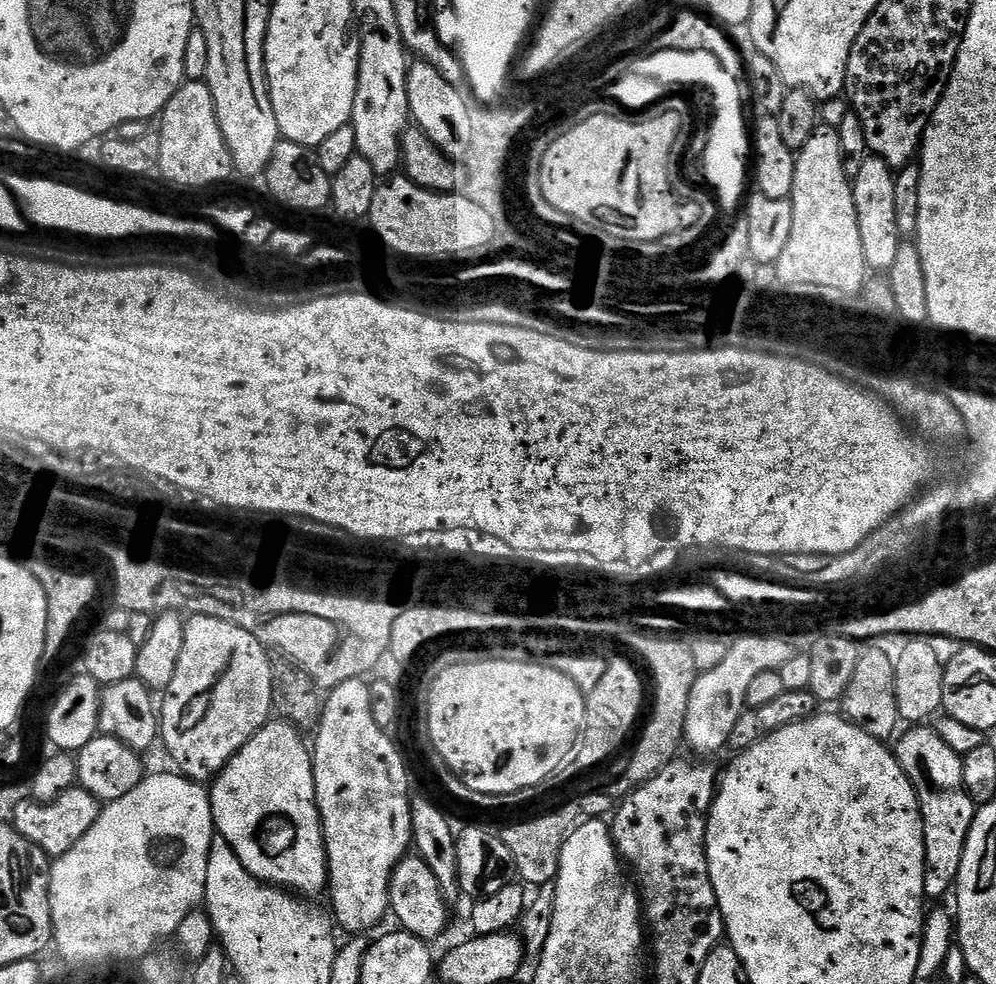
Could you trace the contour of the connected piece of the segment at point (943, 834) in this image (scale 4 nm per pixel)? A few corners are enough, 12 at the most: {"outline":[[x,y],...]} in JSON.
{"outline":[[935,727],[895,741],[924,823],[924,894],[955,889],[978,806]]}

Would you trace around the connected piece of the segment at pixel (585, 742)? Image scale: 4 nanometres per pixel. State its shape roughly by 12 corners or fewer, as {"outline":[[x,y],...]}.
{"outline":[[612,660],[586,696],[574,753],[584,772],[620,748],[640,716],[644,684]]}

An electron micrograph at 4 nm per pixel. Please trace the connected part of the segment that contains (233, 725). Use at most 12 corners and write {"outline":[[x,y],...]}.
{"outline":[[196,614],[158,704],[162,748],[215,778],[274,716],[269,649]]}

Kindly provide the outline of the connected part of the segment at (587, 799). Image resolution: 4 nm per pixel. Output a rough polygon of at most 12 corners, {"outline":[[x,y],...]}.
{"outline":[[607,791],[499,833],[525,885],[555,881],[562,846],[613,811]]}

